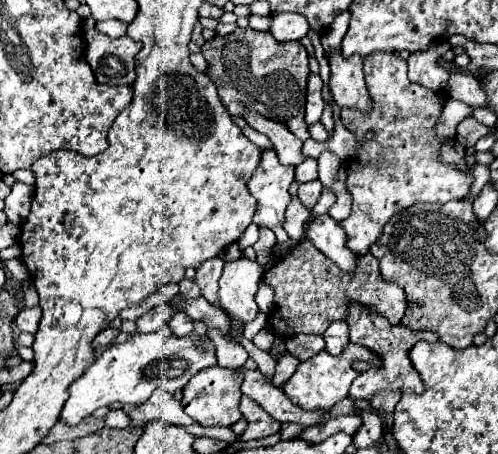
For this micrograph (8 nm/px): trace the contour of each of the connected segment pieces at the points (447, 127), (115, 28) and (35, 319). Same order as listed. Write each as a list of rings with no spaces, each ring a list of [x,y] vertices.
[[[449,99],[436,125],[436,132],[444,142],[454,138],[455,128],[465,118],[471,117],[472,107],[455,99]]]
[[[106,20],[106,22],[96,22],[96,28],[102,34],[108,34],[110,38],[118,38],[118,36],[126,34],[128,26],[124,22],[118,22],[118,20]]]
[[[34,306],[34,308],[22,308],[20,310],[20,316],[16,316],[16,326],[22,332],[36,334],[38,324],[40,324],[40,318],[42,318],[42,310],[38,306]]]

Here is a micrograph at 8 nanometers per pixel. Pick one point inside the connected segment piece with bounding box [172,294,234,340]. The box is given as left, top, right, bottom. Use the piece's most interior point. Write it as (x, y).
(197, 308)

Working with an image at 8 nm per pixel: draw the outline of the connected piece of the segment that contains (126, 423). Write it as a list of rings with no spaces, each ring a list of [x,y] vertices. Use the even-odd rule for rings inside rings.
[[[111,409],[104,417],[105,426],[109,428],[124,429],[132,427],[132,422],[128,415],[121,409]]]

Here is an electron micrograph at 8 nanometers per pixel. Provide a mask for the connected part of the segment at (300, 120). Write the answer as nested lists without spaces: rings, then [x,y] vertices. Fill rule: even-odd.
[[[236,28],[228,36],[214,36],[202,44],[202,54],[208,62],[206,74],[216,84],[220,100],[226,102],[226,110],[232,116],[244,116],[246,110],[254,110],[266,118],[282,122],[300,140],[308,140],[308,124],[304,122],[304,98],[308,80],[308,52],[300,42],[278,42],[268,32],[256,32],[252,28]]]

